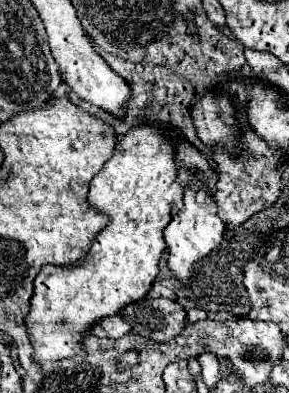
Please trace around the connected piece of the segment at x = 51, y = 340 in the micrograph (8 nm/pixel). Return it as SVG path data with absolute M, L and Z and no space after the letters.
M136 126L132 128L114 148L114 156L110 162L104 164L102 172L98 172L92 182L90 182L90 192L88 192L88 202L104 216L108 216L106 228L102 228L86 254L84 260L78 264L68 264L66 266L54 266L46 264L36 280L34 280L34 296L30 302L30 312L26 316L26 328L30 342L34 346L34 362L56 362L64 358L74 358L82 356L86 352L84 348L84 336L90 334L90 328L106 318L106 316L116 316L122 312L132 302L142 300L156 274L158 274L158 264L160 258L166 250L164 242L164 228L172 220L172 206L182 206L182 186L176 184L176 168L174 168L174 144L170 142L168 130L162 130L158 126Z

